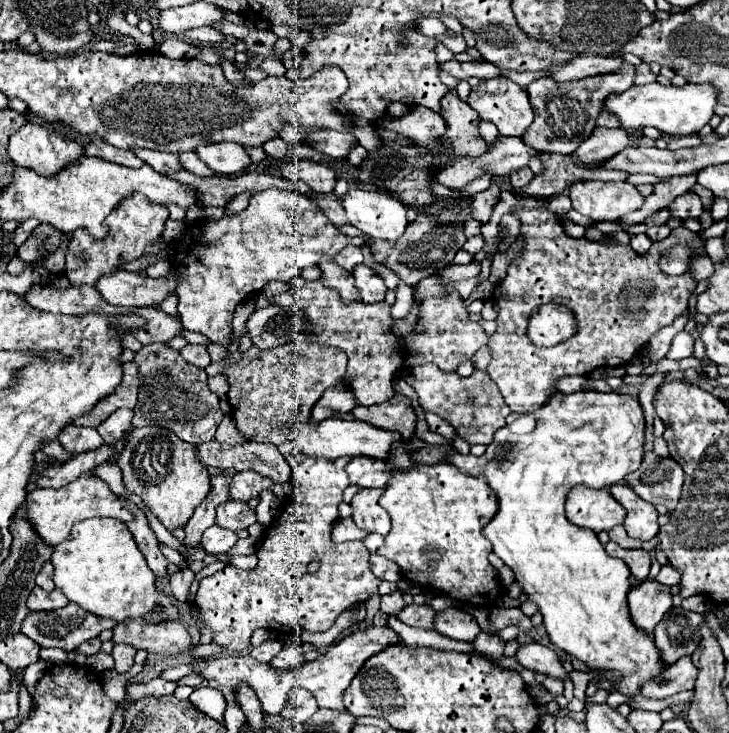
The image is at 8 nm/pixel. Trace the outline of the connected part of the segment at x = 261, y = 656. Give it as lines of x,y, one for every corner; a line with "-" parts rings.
267,640
267,642
263,642
261,646
257,646
257,648
251,650
251,658
259,660
259,662
269,662
279,650
281,650
281,642
277,642
277,640

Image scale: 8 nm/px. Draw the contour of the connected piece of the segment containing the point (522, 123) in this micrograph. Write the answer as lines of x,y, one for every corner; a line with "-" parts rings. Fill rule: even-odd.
509,78
479,84
471,90
467,102
505,136
523,136
533,120
527,92

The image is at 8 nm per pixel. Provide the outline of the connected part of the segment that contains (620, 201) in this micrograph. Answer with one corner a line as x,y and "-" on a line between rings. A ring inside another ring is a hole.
581,180
571,186
573,210
591,216
593,220
619,220
625,214
643,206
645,198
629,182
599,182

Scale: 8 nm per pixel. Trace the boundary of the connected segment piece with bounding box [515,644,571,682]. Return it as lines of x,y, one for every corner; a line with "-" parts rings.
525,644
519,648
517,656
515,656
521,666
533,670
533,672
541,672
545,676
565,682
571,680
569,672
563,668
559,656
555,654
555,650
543,646
543,644

